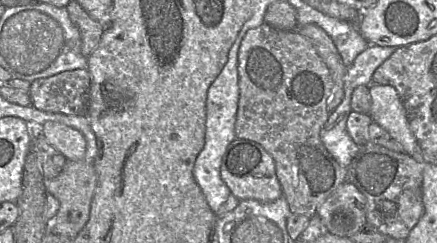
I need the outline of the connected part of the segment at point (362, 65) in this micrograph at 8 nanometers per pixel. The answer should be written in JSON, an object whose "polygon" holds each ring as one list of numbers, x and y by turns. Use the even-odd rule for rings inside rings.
{"polygon":[[369,45,369,47,360,53,351,64,350,67,347,68,345,77,344,77,344,97,346,95,350,95,349,102,350,103,350,113,353,111,351,109,351,96,354,89,360,85,369,86,372,83,372,76,375,70,387,59,391,56,391,54,399,47,380,47,378,45]]}

